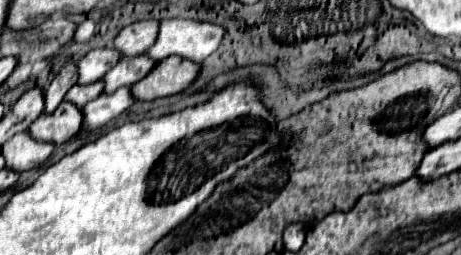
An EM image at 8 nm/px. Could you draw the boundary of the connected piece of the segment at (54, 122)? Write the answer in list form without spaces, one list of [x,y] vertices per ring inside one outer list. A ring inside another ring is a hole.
[[[61,102],[53,114],[41,114],[29,128],[31,136],[37,140],[63,144],[73,138],[83,126],[83,114],[71,102]]]

